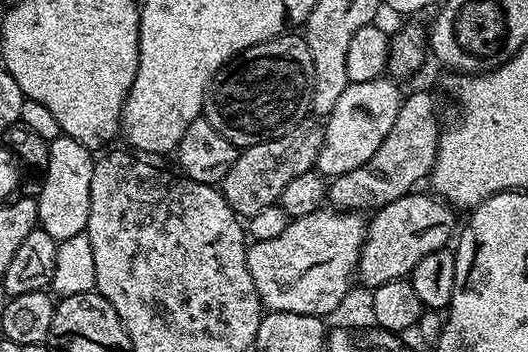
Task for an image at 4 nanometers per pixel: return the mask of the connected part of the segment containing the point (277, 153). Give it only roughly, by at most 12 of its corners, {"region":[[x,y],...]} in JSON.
{"region":[[310,116],[244,147],[219,184],[242,219],[316,167],[324,125]]}

